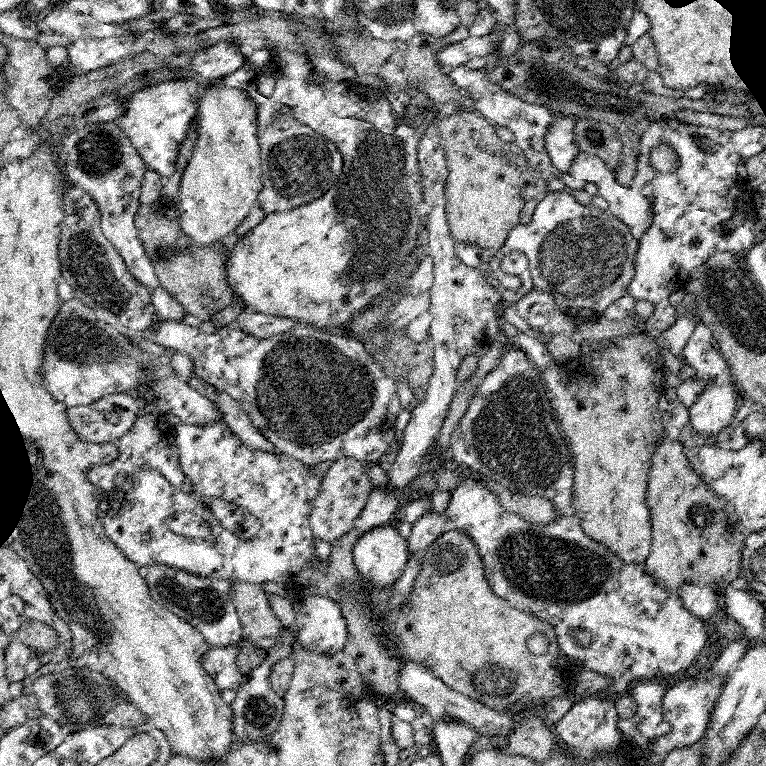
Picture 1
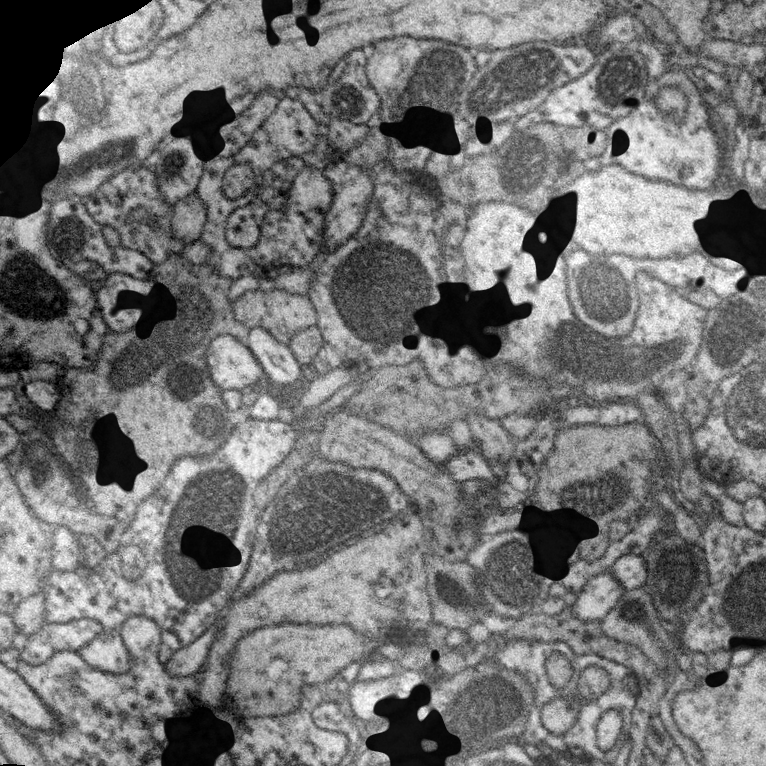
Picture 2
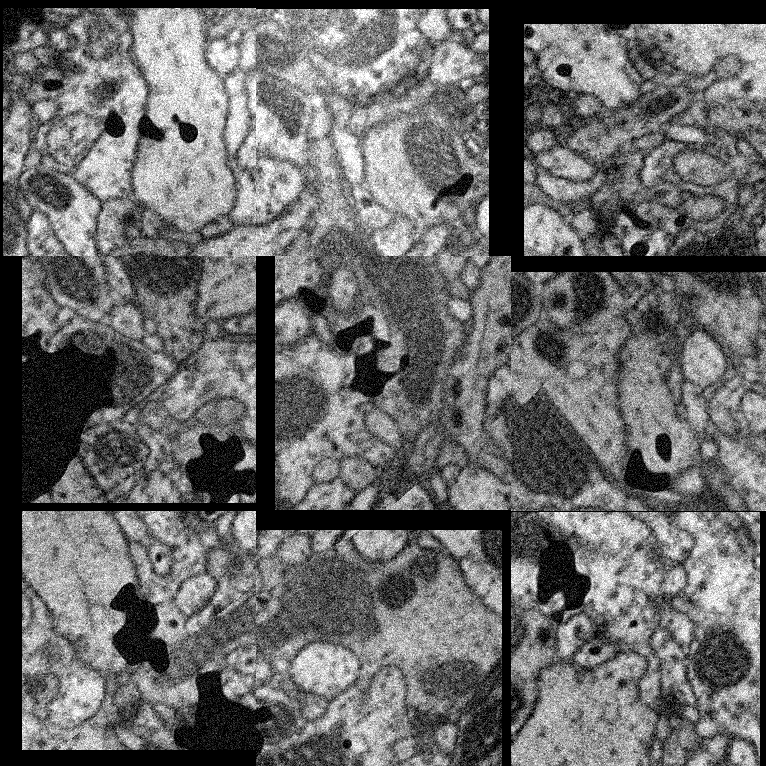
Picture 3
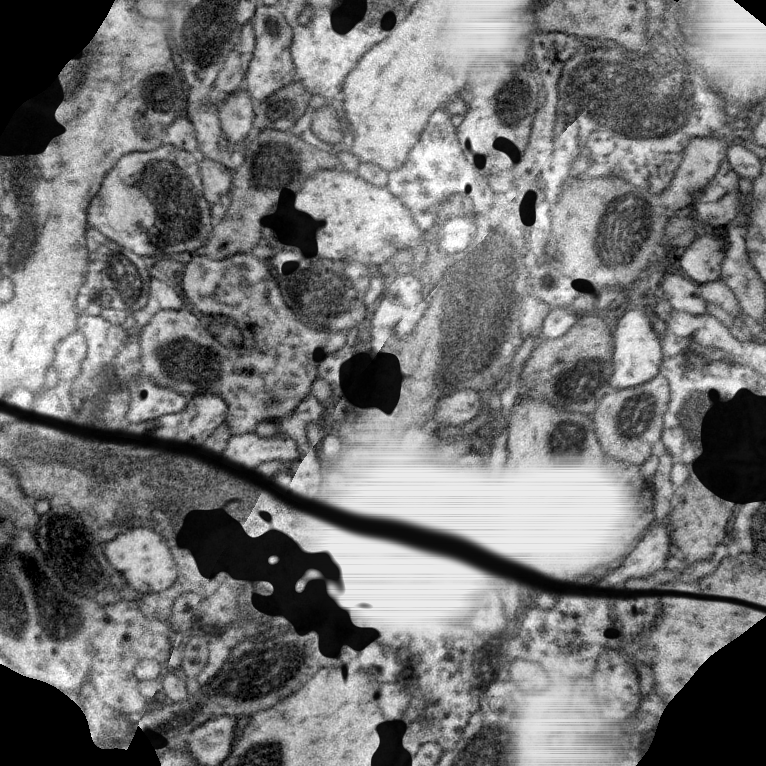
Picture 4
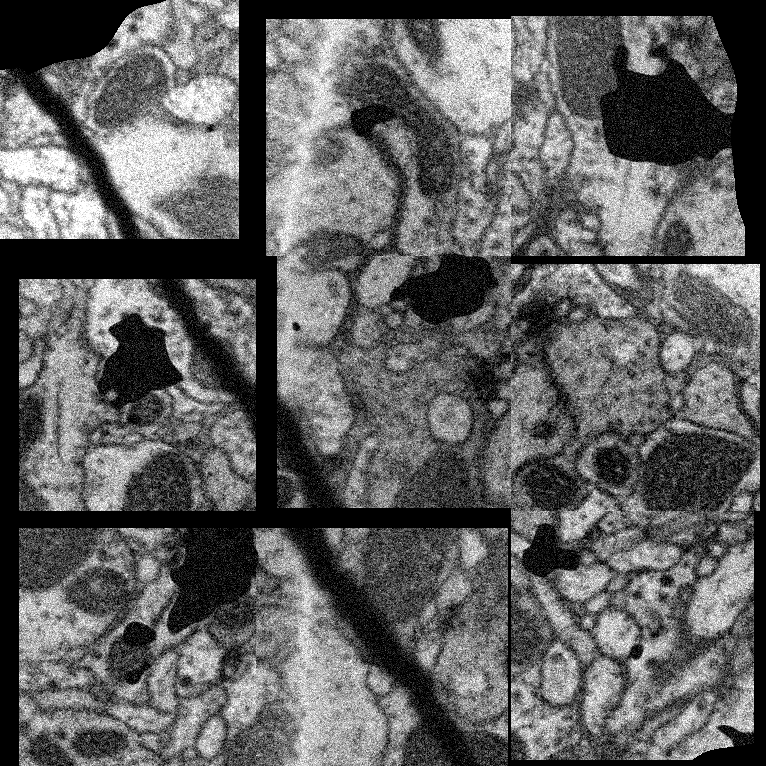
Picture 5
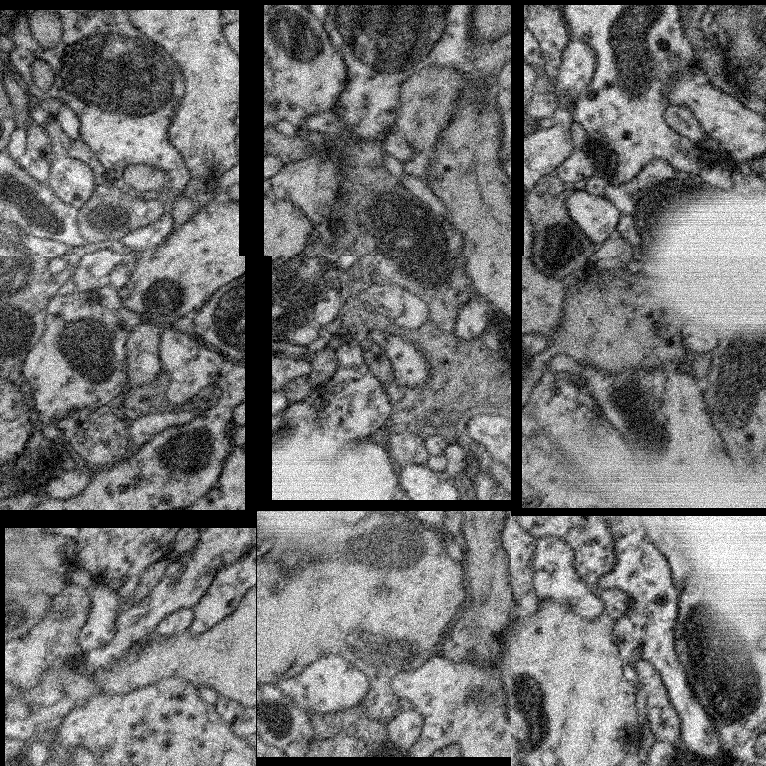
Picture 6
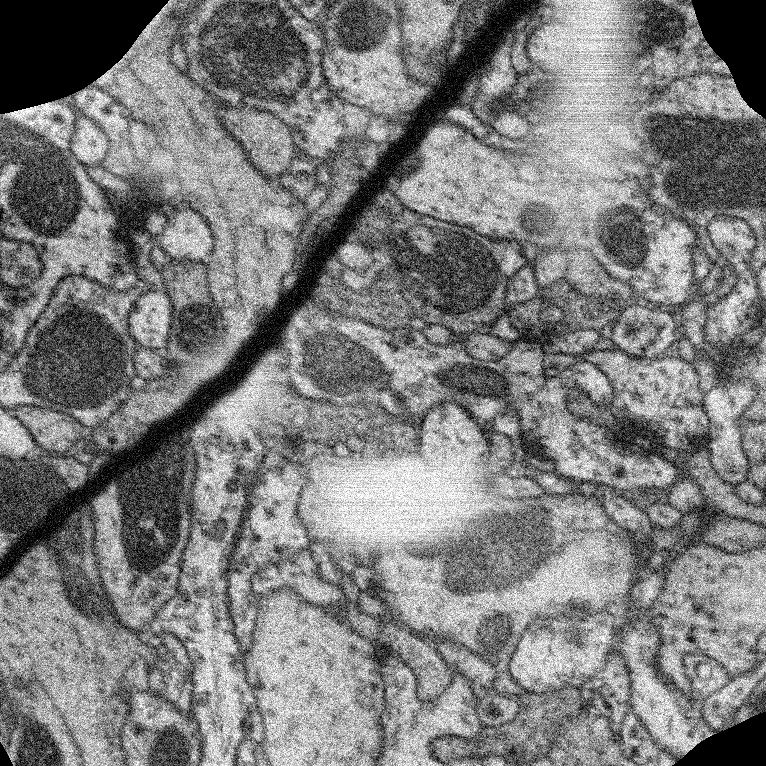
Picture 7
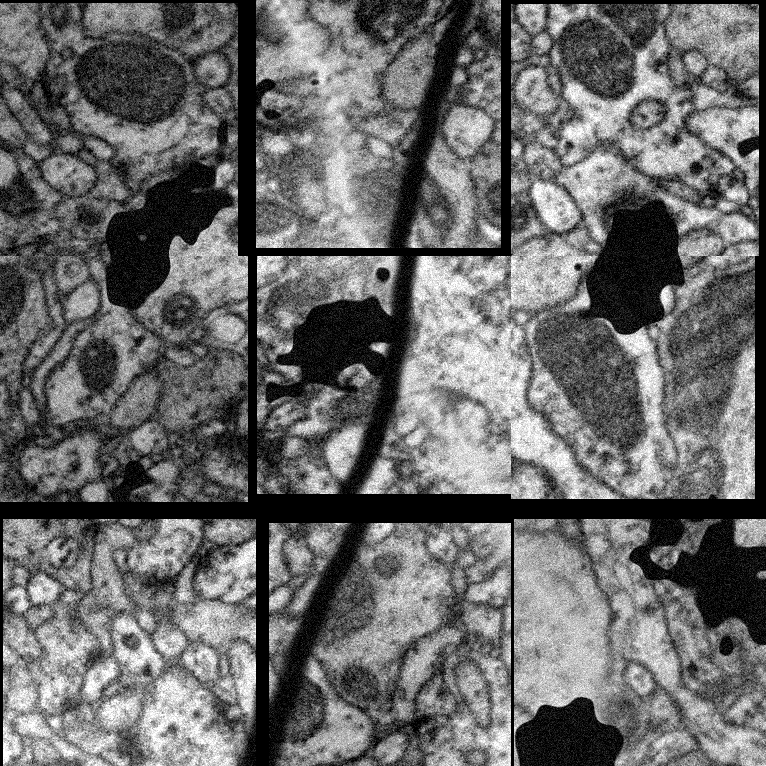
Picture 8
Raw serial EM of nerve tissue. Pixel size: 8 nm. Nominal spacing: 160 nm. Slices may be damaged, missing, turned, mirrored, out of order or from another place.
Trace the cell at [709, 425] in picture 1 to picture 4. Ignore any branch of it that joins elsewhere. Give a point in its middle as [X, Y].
[649, 559]

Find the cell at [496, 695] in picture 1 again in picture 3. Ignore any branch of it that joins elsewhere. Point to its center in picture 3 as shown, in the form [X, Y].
[415, 613]

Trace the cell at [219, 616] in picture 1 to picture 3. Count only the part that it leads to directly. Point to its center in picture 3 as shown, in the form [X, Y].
[195, 592]

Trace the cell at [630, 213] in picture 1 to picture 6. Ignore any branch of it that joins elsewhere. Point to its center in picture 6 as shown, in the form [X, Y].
[539, 154]

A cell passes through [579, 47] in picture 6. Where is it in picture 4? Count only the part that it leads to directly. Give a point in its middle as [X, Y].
[702, 263]

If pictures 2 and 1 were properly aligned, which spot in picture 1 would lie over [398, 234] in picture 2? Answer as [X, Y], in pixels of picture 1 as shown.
[247, 376]

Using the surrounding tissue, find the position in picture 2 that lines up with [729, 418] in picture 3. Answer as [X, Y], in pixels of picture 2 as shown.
[327, 716]

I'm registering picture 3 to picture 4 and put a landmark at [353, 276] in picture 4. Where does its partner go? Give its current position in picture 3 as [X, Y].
[288, 299]

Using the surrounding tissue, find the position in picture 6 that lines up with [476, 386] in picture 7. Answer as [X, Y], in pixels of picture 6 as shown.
[310, 419]

